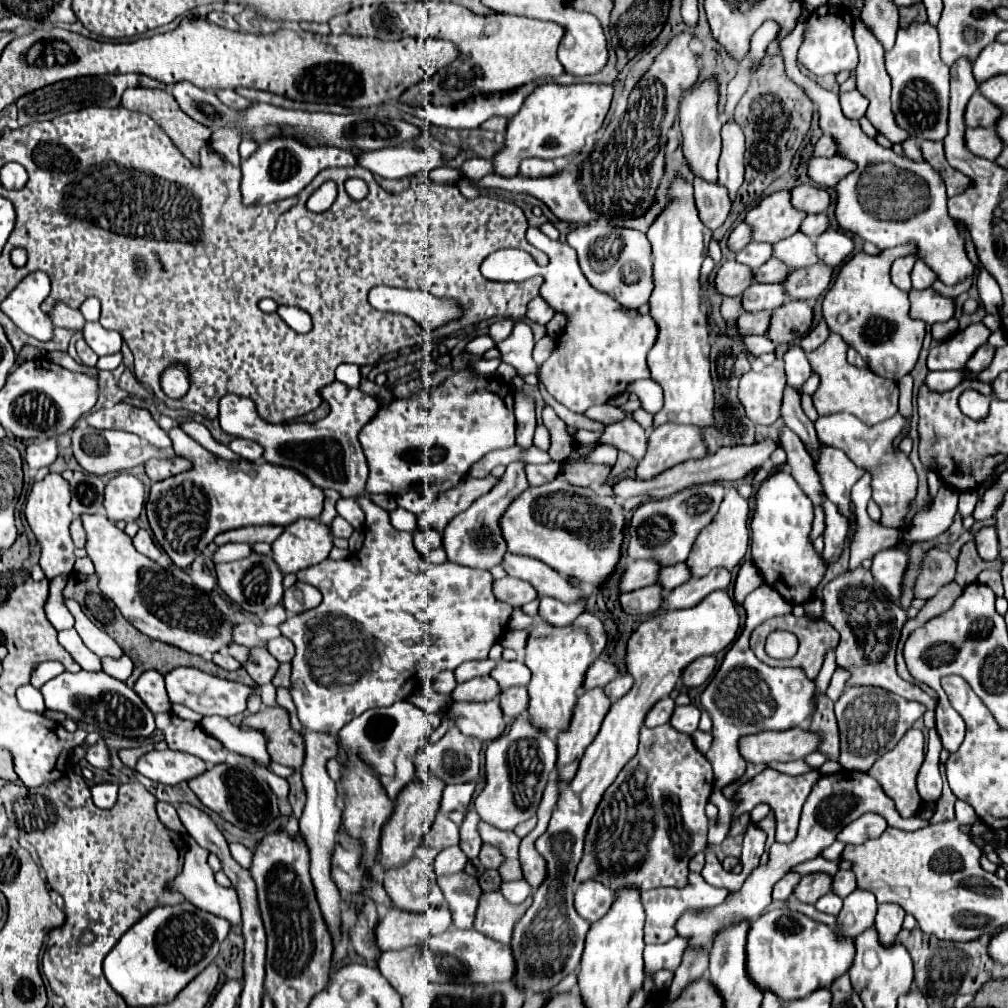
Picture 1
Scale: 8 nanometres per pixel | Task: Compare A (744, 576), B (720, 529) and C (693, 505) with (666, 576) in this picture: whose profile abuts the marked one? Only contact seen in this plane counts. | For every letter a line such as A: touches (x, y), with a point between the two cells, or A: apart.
A: apart
B: touches (689, 568)
C: touches (675, 563)

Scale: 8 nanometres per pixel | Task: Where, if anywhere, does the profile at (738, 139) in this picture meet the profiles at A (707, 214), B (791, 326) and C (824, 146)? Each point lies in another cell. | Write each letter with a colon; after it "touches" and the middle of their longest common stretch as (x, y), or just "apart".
A: touches (726, 191)
B: apart
C: apart

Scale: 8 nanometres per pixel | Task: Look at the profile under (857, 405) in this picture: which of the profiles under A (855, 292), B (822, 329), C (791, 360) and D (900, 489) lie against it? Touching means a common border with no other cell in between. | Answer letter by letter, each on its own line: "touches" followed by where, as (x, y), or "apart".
A: touches (880, 375)
B: touches (819, 345)
C: touches (809, 363)
D: touches (858, 417)

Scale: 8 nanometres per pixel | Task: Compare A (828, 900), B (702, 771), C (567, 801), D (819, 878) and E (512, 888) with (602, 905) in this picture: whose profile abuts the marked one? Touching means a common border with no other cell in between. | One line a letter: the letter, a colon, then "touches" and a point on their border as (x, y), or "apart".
A: apart
B: touches (598, 881)
C: touches (576, 908)
D: apart
E: apart

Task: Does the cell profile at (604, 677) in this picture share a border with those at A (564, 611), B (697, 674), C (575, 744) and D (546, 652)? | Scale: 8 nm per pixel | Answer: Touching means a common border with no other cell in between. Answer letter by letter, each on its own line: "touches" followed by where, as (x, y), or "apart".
A: apart
B: apart
C: touches (593, 687)
D: touches (587, 669)

